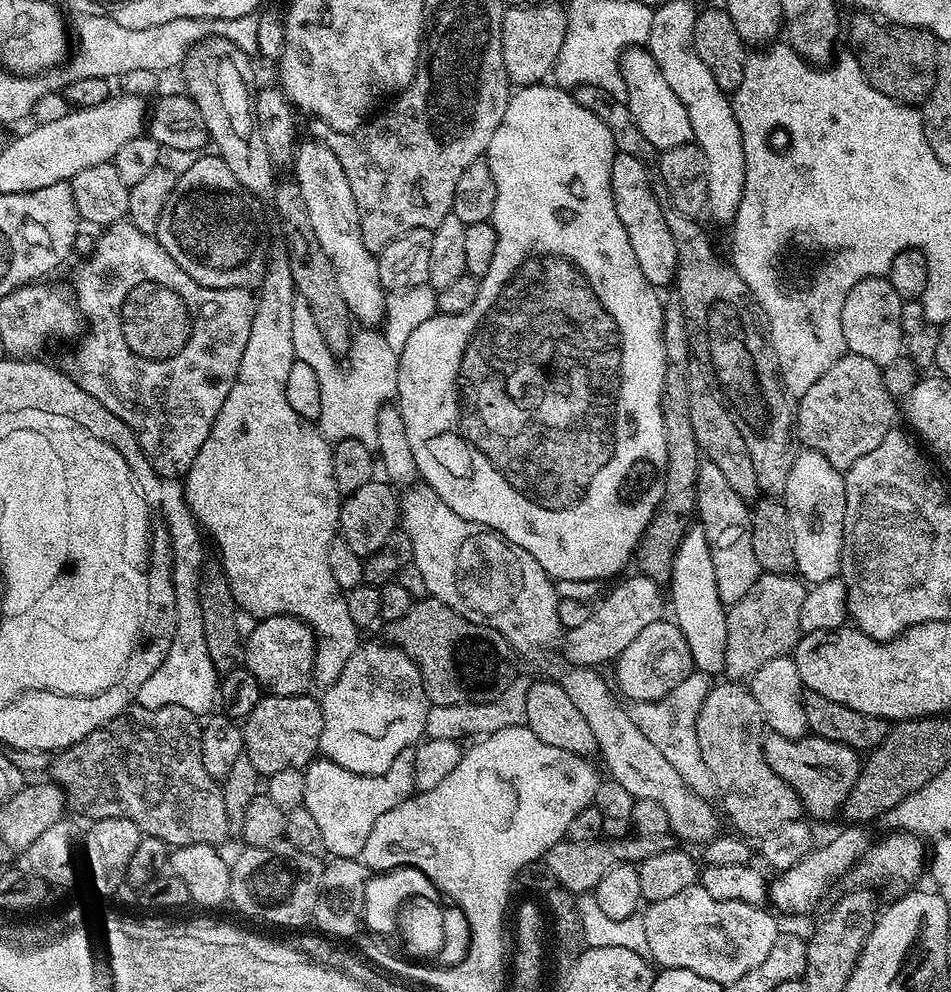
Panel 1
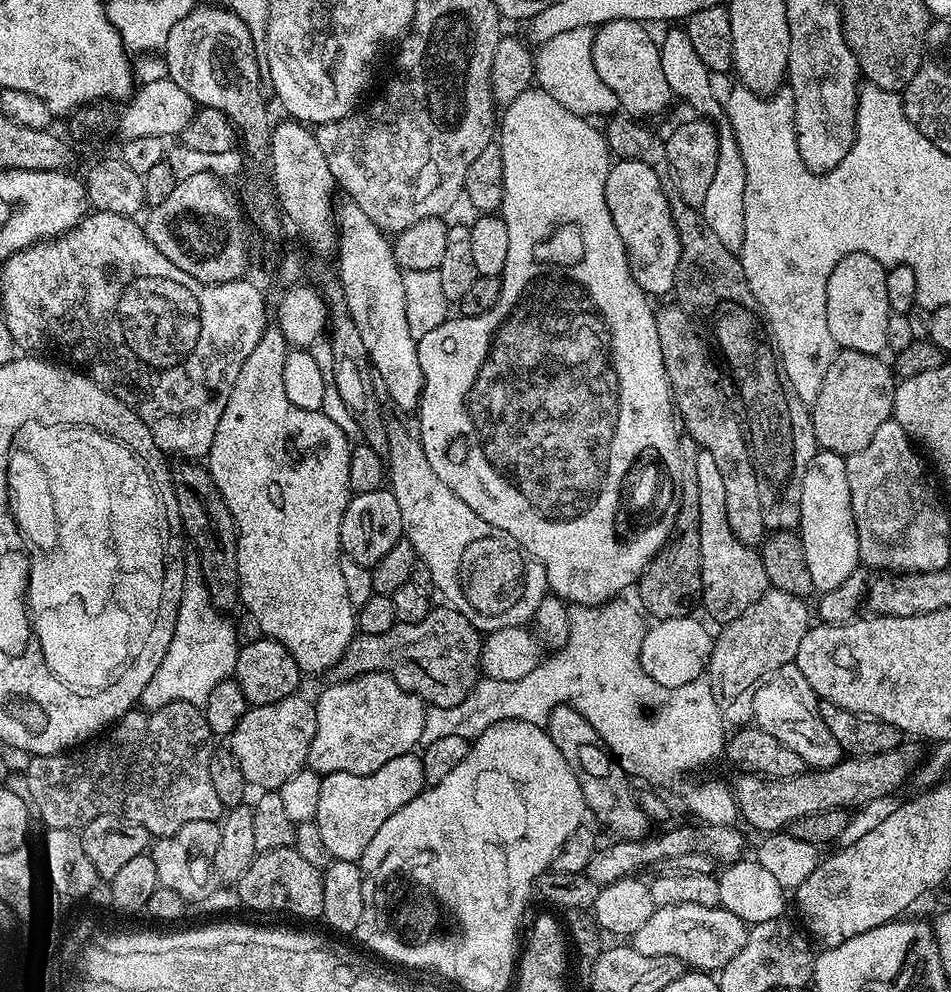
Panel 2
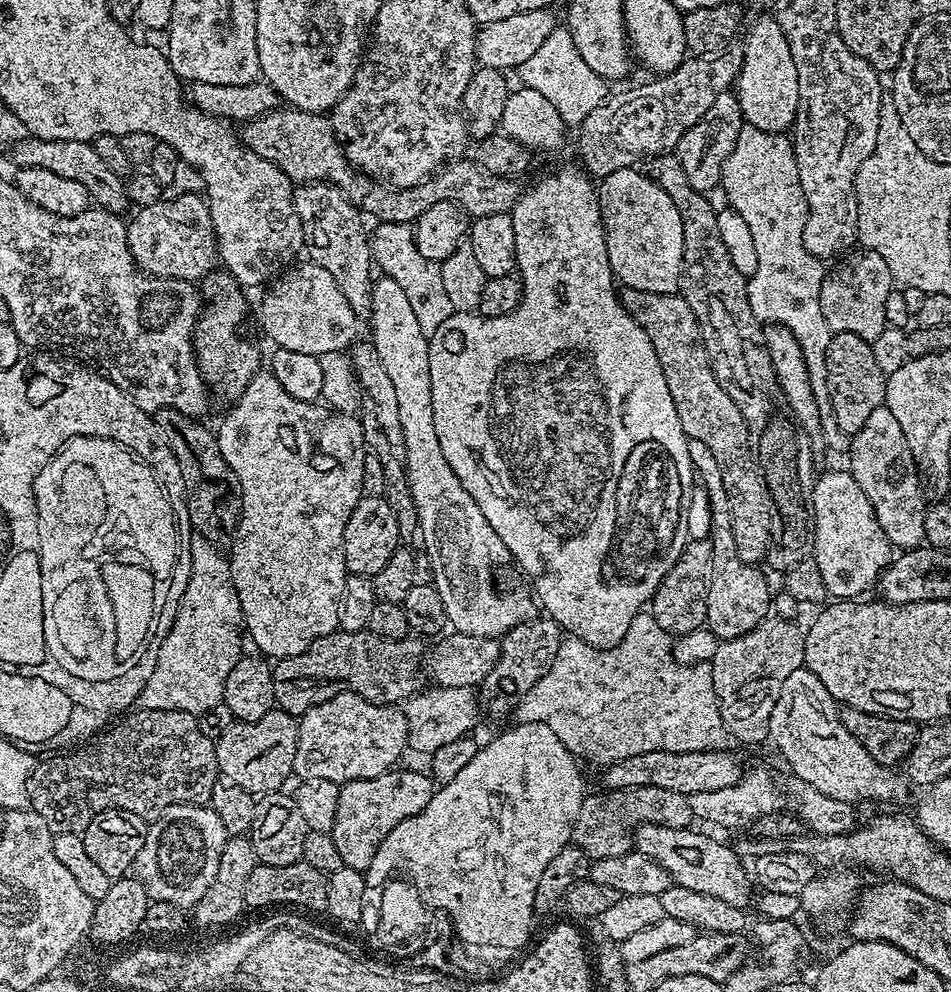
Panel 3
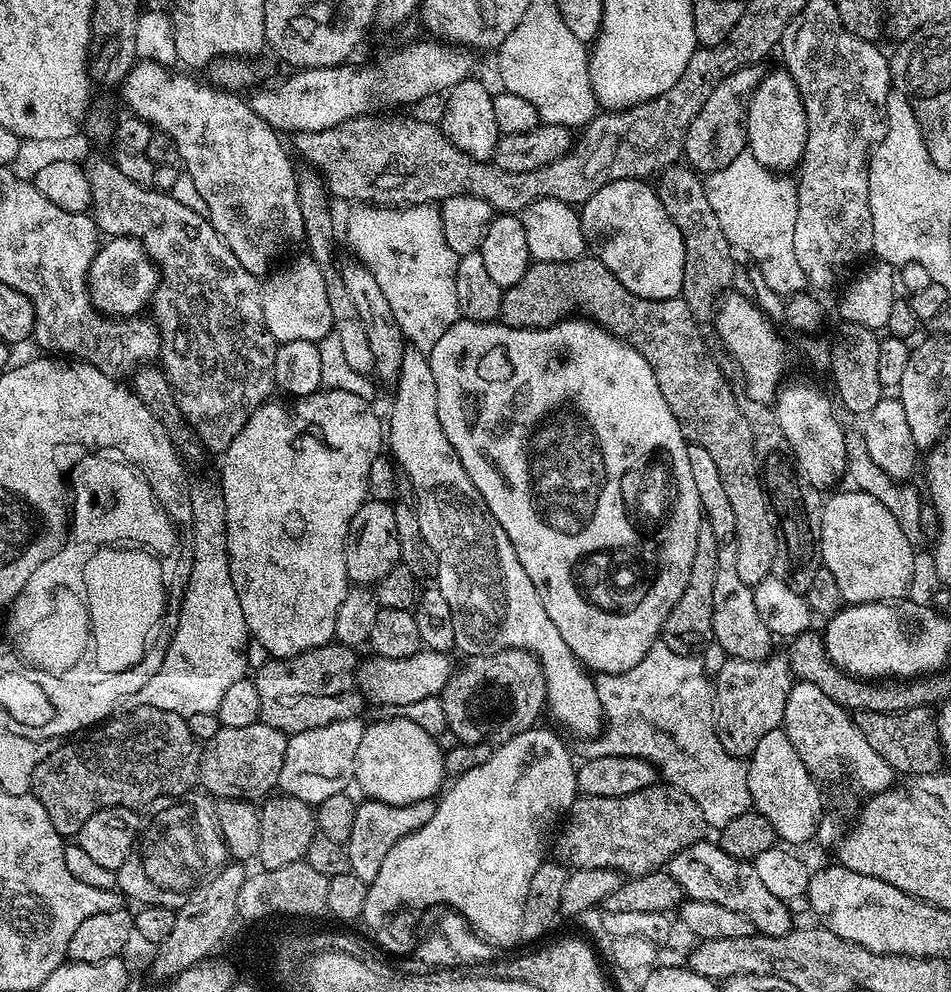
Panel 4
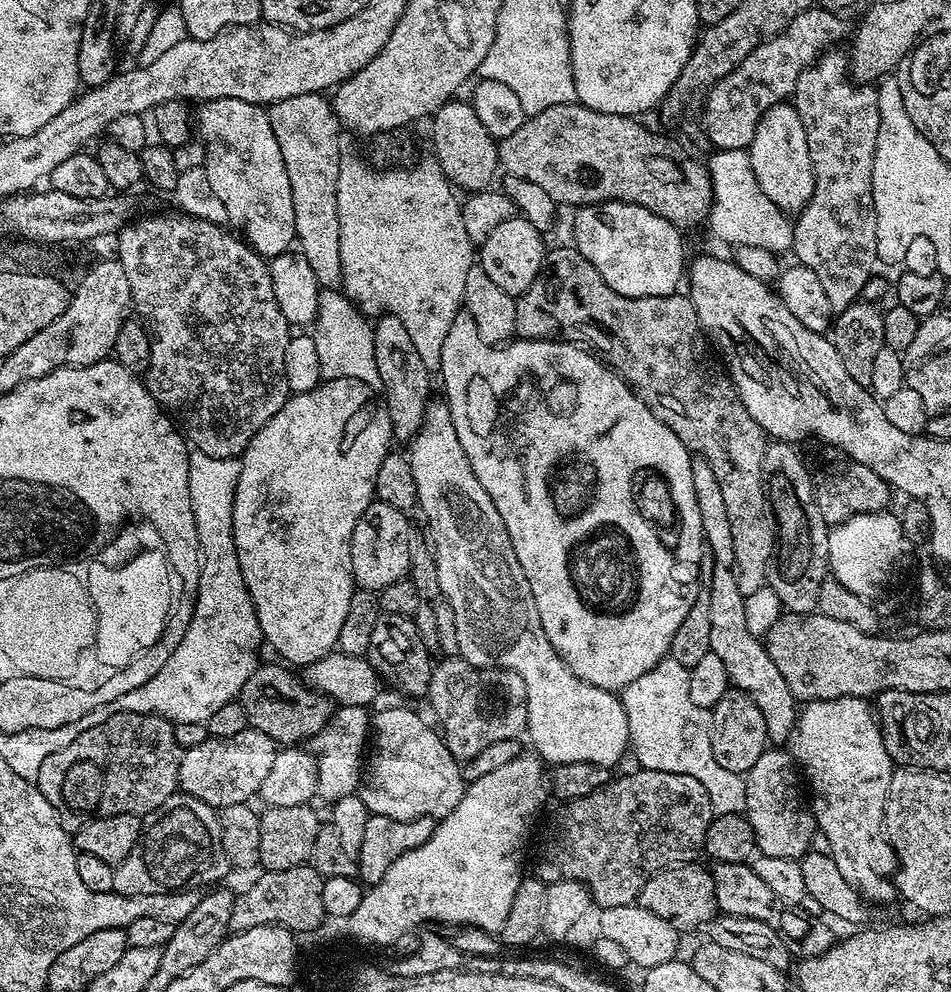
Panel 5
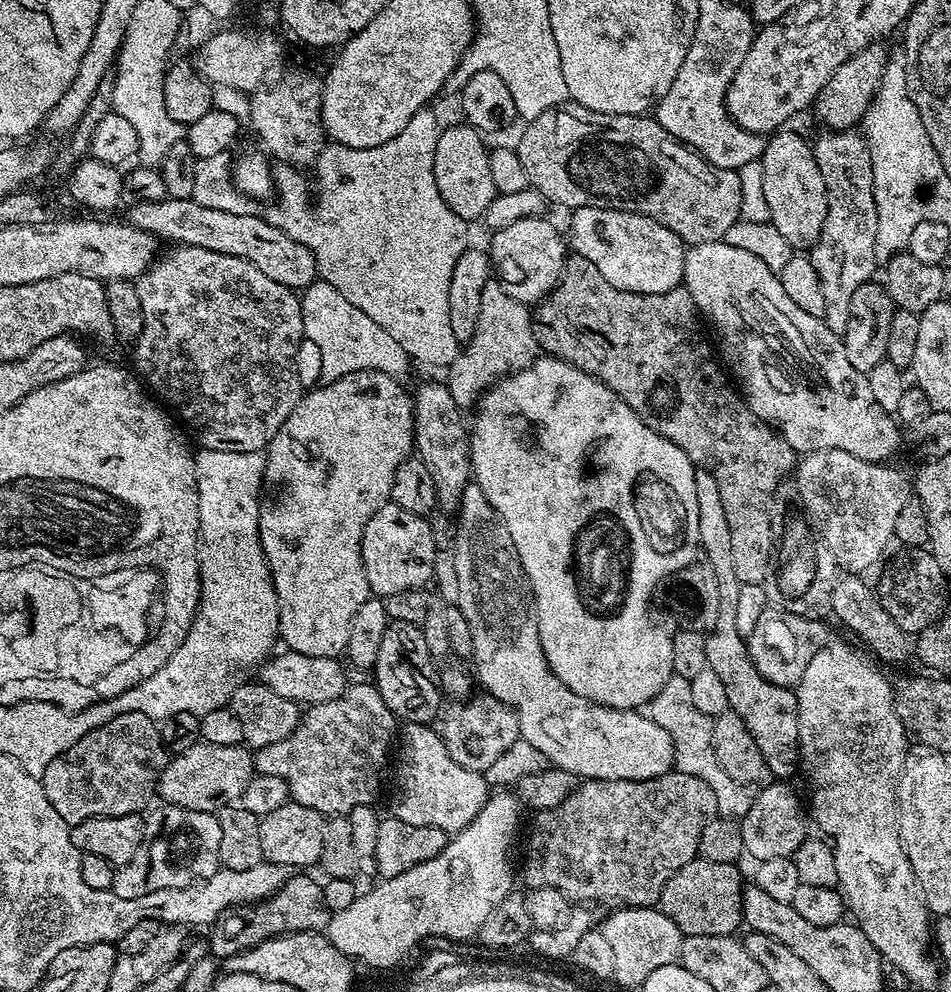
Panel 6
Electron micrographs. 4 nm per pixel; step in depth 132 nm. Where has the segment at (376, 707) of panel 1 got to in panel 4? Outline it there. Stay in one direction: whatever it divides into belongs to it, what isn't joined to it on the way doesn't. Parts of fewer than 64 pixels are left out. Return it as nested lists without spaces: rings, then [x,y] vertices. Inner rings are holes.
[[[360,718],[339,720],[314,730],[291,733],[286,746],[286,759],[282,762],[279,791],[313,806],[319,806],[323,800],[330,798],[330,794],[345,791],[356,775],[358,746],[366,727],[365,721],[362,721]]]

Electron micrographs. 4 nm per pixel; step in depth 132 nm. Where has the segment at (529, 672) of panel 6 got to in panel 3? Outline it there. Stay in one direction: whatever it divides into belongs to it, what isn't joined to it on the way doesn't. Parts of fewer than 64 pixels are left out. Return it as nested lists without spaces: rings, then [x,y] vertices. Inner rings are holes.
[[[381,275],[372,285],[372,336],[370,342],[378,350],[378,359],[390,374],[390,382],[394,382],[394,391],[398,397],[398,422],[402,426],[404,439],[405,468],[408,469],[408,484],[412,488],[412,497],[419,520],[419,539],[432,543],[432,583],[442,598],[442,606],[446,606],[446,618],[449,625],[461,636],[504,636],[510,628],[523,624],[533,615],[534,600],[527,591],[515,592],[512,588],[495,588],[496,568],[509,563],[510,557],[502,538],[494,534],[494,526],[486,522],[486,514],[478,510],[474,498],[466,494],[466,486],[458,482],[458,474],[450,470],[450,462],[446,462],[446,454],[442,454],[442,446],[438,446],[438,434],[434,434],[434,410],[430,402],[430,354],[428,353],[429,337],[418,326],[418,318],[410,306],[410,298],[402,291],[402,286],[386,275]]]

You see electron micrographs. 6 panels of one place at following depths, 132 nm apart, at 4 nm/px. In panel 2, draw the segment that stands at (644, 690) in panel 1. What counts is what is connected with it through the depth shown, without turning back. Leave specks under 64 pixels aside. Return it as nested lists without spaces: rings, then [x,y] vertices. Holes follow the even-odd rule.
[[[689,614],[678,618],[666,618],[656,620],[645,631],[642,638],[642,650],[640,661],[654,678],[662,686],[686,686],[686,682],[694,682],[694,678],[705,675],[708,659],[712,656],[713,633],[708,633],[708,628],[700,620],[695,620],[695,615]]]

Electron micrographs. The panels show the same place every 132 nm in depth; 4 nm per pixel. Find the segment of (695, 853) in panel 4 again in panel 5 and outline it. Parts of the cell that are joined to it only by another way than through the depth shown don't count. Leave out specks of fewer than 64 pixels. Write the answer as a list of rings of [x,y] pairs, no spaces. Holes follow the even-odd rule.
[[[751,863],[747,864],[717,864],[710,868],[716,895],[716,907],[723,915],[737,916],[738,918],[754,918],[758,922],[766,922],[774,934],[778,934],[786,942],[788,951],[797,957],[822,956],[832,951],[832,928],[823,924],[820,916],[801,911],[795,904],[782,902],[778,894],[772,893],[758,874],[754,874]]]

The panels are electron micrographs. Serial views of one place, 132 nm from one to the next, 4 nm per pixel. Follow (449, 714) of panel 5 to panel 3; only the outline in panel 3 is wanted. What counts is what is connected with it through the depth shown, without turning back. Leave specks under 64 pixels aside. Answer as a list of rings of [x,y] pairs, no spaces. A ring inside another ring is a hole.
[[[529,618],[499,637],[498,662],[478,688],[480,707],[487,715],[488,712],[492,716],[504,716],[507,712],[509,715],[515,709],[516,701],[526,694],[526,690],[530,690],[530,686],[534,686],[534,682],[538,682],[538,678],[550,670],[550,662],[554,662],[554,654],[558,654],[560,649],[562,630],[553,620],[536,619]]]

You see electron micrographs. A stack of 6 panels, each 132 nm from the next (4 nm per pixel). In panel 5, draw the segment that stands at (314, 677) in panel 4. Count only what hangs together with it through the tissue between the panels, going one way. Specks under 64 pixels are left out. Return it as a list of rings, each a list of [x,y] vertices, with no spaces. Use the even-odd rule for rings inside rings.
[[[261,663],[246,678],[246,686],[242,686],[238,702],[248,719],[248,727],[266,734],[278,746],[300,746],[311,741],[321,732],[332,718],[333,701],[321,692],[315,692],[296,676],[283,663]],[[284,668],[285,669],[284,669]],[[304,740],[304,741],[303,741]]]

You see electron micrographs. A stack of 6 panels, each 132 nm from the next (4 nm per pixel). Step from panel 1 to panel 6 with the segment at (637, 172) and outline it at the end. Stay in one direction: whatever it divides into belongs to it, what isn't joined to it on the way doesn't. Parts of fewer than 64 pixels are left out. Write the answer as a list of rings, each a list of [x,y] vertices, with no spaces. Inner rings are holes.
[[[577,208],[571,216],[568,232],[566,228],[571,251],[590,261],[610,286],[638,294],[662,294],[681,287],[686,245],[654,218],[613,208]]]

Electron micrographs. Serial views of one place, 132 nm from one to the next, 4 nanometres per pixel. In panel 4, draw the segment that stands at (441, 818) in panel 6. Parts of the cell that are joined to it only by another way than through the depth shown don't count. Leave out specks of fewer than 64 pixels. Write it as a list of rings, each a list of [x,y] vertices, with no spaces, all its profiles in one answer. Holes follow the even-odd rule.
[[[392,714],[389,720],[369,723],[358,746],[355,787],[360,787],[367,799],[386,802],[390,806],[406,806],[410,802],[439,797],[446,784],[445,749],[440,748],[440,742],[422,730],[418,722],[410,722],[399,714]]]

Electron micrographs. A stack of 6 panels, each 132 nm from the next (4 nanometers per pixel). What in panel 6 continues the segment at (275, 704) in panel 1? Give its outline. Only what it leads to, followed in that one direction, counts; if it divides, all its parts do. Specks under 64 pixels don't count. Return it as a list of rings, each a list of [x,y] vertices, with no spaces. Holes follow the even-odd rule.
[[[198,742],[173,755],[160,775],[158,796],[165,805],[213,814],[235,805],[254,775],[254,756],[244,746],[214,746]]]

